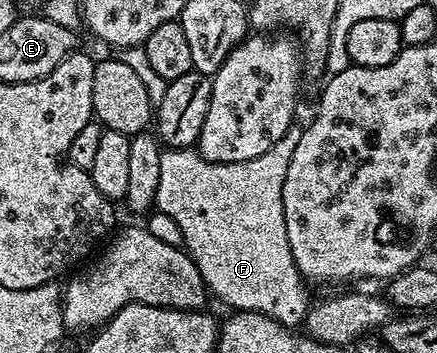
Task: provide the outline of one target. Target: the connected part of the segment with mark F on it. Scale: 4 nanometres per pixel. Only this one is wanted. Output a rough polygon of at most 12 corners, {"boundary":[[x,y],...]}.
{"boundary":[[301,128],[262,157],[162,150],[155,210],[207,290],[299,328],[282,181]]}

